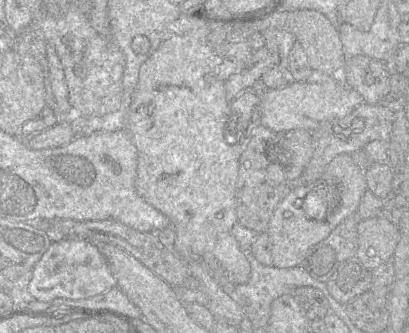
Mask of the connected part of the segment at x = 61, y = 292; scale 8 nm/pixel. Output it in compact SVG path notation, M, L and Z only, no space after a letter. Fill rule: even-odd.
M64 238L52 242L32 268L28 285L31 296L41 302L54 299L80 300L104 293L116 285L110 267L97 246L81 238Z

